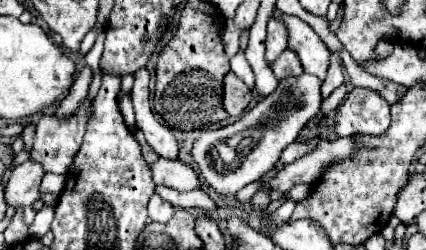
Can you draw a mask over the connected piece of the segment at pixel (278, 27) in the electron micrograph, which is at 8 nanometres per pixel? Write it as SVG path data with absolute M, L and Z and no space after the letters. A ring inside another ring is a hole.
M268 20L268 36L266 36L266 62L272 64L286 50L286 28L280 20Z

